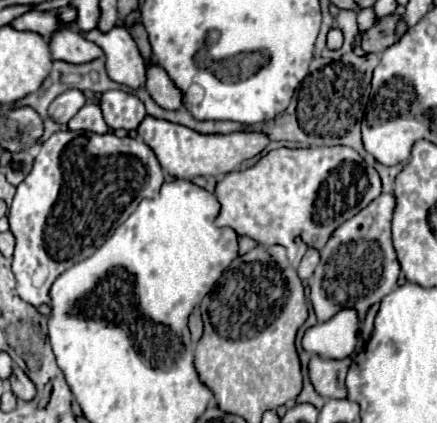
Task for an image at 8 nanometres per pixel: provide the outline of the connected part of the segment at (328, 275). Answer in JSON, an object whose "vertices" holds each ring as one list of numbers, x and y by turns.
{"vertices":[[380,194,354,218,336,228,324,250,320,250,320,264,310,282,310,300,318,322,326,322,344,308,356,310,358,318,364,320,368,308,394,290,400,276,400,264,390,238,394,204,392,194]]}

